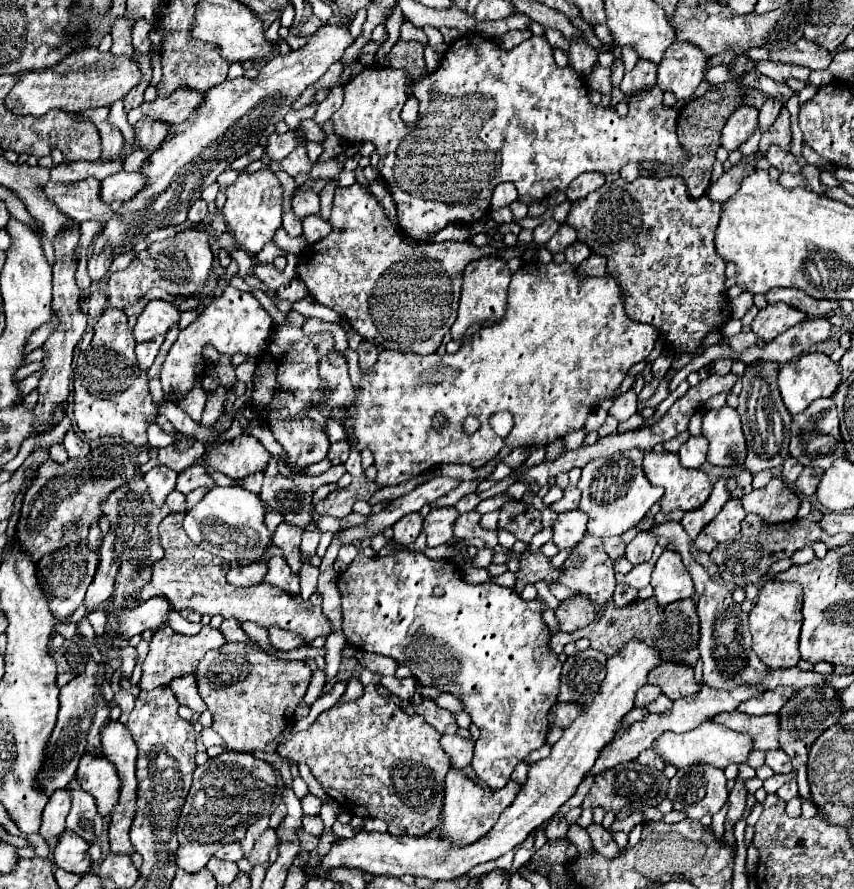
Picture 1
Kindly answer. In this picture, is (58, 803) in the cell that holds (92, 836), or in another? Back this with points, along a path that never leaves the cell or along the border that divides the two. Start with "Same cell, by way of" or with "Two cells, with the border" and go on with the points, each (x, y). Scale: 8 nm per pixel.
Two cells, with the border (66, 829), (66, 819), (68, 813), (70, 812), (70, 809), (72, 808), (71, 791), (67, 788)

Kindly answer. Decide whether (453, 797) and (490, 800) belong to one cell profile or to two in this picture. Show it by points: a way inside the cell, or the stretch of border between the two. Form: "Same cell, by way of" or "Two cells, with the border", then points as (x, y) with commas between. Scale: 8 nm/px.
Same cell, by way of (481, 810)

